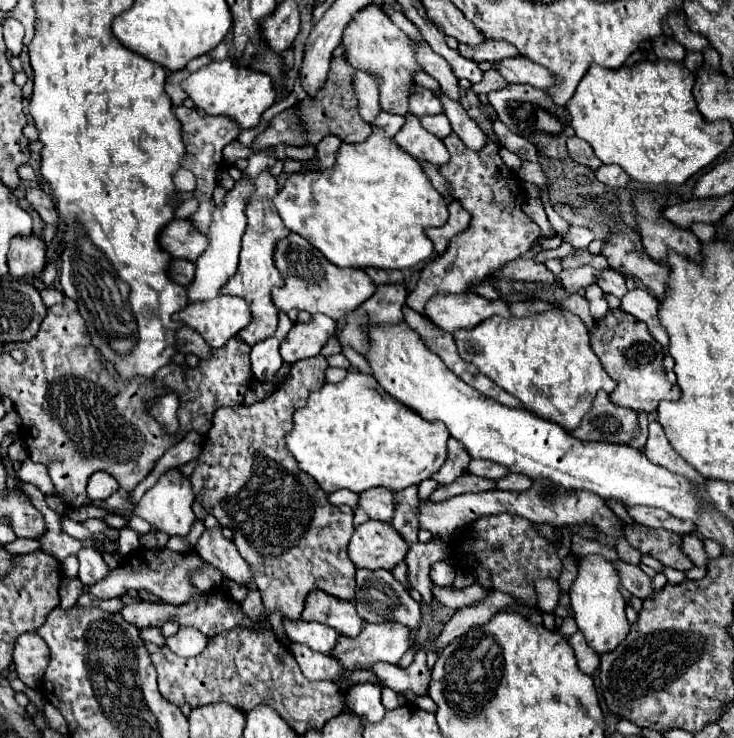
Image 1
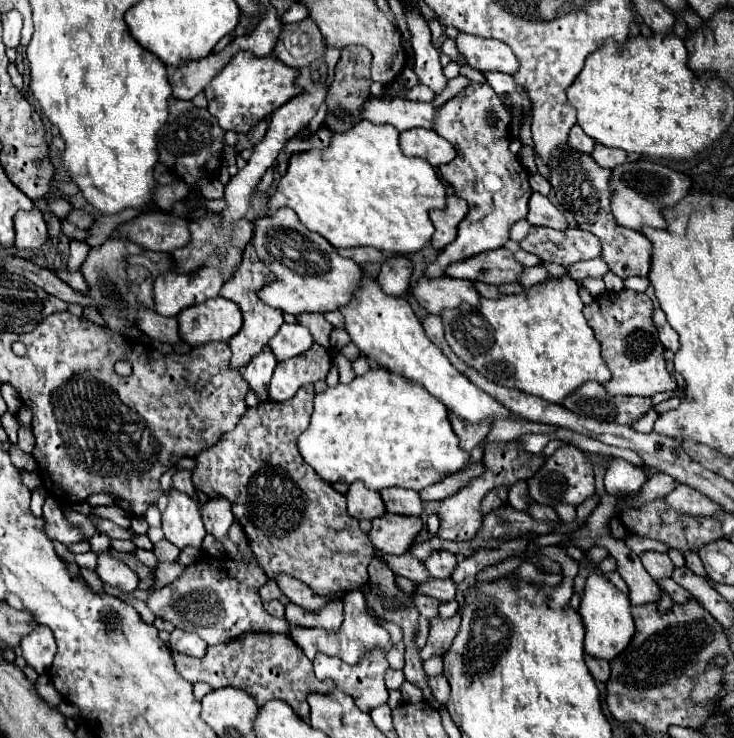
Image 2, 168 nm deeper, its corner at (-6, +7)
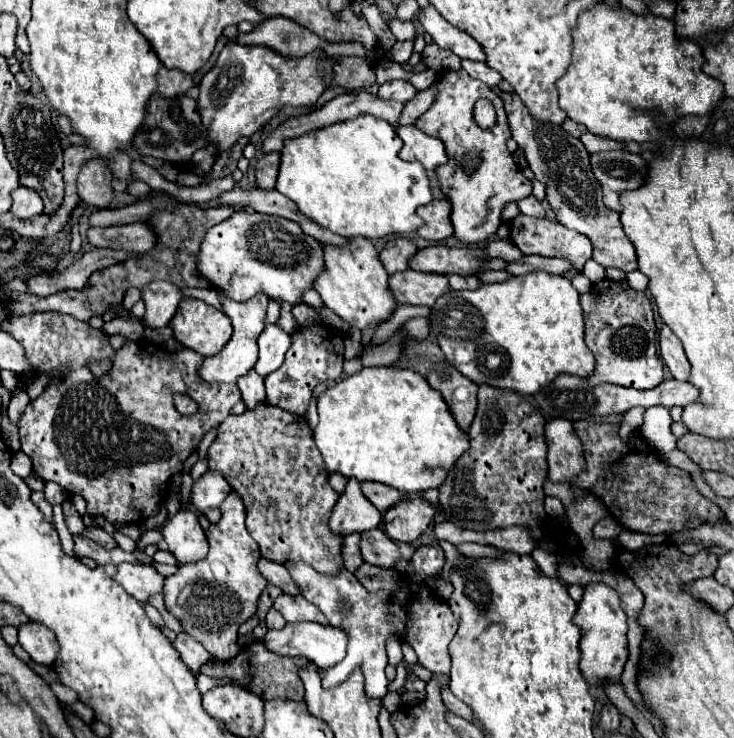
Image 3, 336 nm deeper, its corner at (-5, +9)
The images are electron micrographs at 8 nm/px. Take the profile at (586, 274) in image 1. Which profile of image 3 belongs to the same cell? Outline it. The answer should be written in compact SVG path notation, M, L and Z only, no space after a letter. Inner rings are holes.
M542 271L528 273L504 283L482 285L474 291L462 289L442 295L432 307L430 327L436 333L448 361L476 385L490 385L532 397L562 373L586 377L596 369L596 359L584 343L584 317L578 297L580 293L566 277L546 275Z

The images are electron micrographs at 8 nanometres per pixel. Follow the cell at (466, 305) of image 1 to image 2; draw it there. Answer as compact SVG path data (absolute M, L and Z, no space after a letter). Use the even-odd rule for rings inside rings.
M421 277L417 285L411 289L411 293L417 299L417 303L431 315L439 315L443 309L455 309L463 301L473 307L479 307L479 293L467 279Z

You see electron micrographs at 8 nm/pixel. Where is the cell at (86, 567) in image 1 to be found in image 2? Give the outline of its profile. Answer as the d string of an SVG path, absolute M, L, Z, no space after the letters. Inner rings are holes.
M101 553L99 555L99 565L97 565L97 575L101 577L101 581L119 587L125 593L133 593L139 585L139 577L133 569L129 569L125 563L121 563L119 559L111 557L109 553Z

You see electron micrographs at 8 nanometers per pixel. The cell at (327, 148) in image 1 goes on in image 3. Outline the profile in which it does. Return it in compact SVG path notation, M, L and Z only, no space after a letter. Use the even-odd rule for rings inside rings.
M266 153L258 163L256 163L256 185L262 189L274 189L276 177L278 177L278 167L280 167L280 153Z

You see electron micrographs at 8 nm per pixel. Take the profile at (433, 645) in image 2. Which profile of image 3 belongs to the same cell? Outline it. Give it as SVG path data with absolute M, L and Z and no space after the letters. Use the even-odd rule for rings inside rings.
M286 563L286 567L290 575L294 575L294 581L302 591L302 597L314 603L326 615L331 626L350 633L348 653L344 659L332 667L320 669L322 685L326 689L332 689L338 683L346 681L348 675L358 667L364 673L364 695L368 699L384 699L384 695L388 693L388 679L384 673L388 657L384 641L390 633L400 635L404 643L414 643L414 651L422 667L430 669L432 673L450 673L448 643L456 635L458 621L452 615L448 603L440 599L426 583L420 583L412 577L404 577L400 591L394 595L366 593L366 589L350 571L342 571L342 575L326 579L324 575L316 575L312 567L306 567L306 563ZM342 599L346 599L346 603L351 605L351 612L342 613Z

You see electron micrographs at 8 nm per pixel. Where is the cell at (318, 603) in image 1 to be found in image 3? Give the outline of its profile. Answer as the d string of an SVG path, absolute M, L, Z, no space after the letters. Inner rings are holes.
M260 559L260 561L258 561L258 569L260 569L260 573L264 575L264 579L268 579L268 583L280 587L286 595L292 595L292 597L300 595L298 585L294 583L294 579L290 577L290 573L288 573L288 569L286 569L284 565L270 563L268 559Z

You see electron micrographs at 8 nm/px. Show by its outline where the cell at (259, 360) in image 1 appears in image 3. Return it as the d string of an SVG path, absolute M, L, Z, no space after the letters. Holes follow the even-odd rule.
M250 369L244 377L238 379L238 389L242 393L242 401L248 409L254 409L260 403L266 403L266 391L264 391L264 377L258 375L254 369Z

